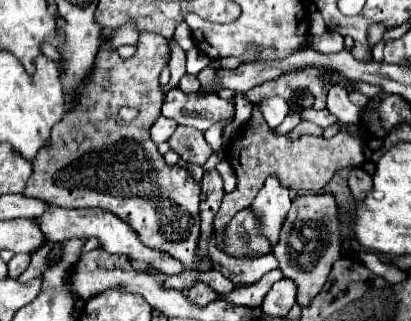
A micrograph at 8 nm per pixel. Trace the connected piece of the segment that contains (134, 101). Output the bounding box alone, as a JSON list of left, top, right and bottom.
[23,33,199,269]

